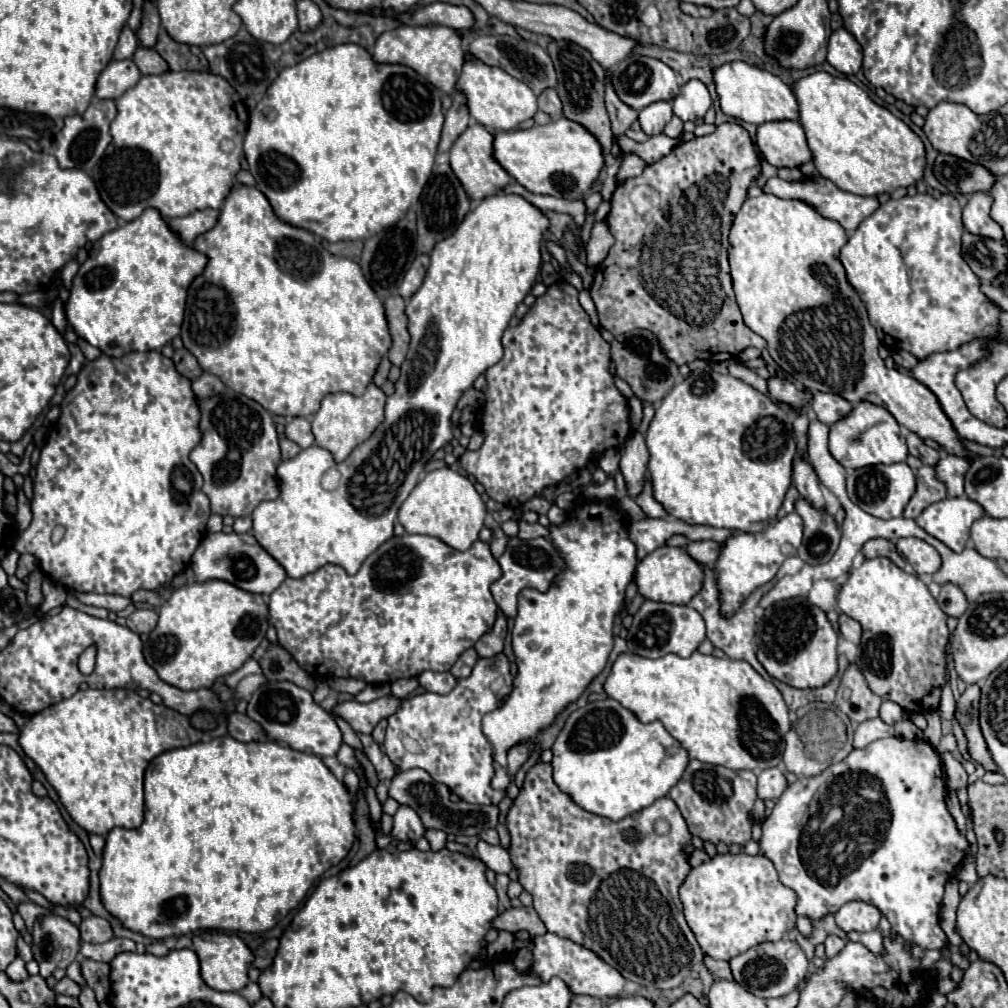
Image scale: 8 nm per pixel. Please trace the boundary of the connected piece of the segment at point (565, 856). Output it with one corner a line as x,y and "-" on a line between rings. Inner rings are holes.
538,762
526,774
524,788
510,808
506,826
512,836
510,856
520,872
520,884
532,894
534,910
540,914
548,932
586,946
626,980
646,988
676,988
690,974
692,966
704,958
686,924
678,898
678,886
690,872
690,864
682,854
682,848
690,844
690,832
672,798
664,796
638,814
626,816
622,822
610,822
570,802
554,786
552,766
-
658,818
670,822
668,836
654,832

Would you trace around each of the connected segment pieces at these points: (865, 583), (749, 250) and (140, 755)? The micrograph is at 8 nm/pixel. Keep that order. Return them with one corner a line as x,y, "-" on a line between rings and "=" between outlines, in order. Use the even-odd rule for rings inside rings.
872,558
864,560
860,568
852,568
846,584
838,594
838,608
850,618
862,624
862,642
858,646
856,664
866,674
870,688
882,698
900,704
908,712
922,712
930,708
938,708
940,694
946,684
946,662
944,662
944,646
950,638
946,628
946,614
940,610
936,598
930,594
928,586
916,576
898,568
890,558
=
772,194
748,198
734,216
728,252
736,302
744,316
744,324
768,342
768,352
774,362
810,392
840,394
852,404
866,398
868,402
890,410
900,426
906,426
920,438
932,438
942,444
948,454
968,456
966,448
958,440
958,434
954,434
950,420
946,414
942,414
934,394
930,394
930,390
926,390
926,386
922,386
922,382
916,378
906,376
896,368
886,368
884,360
880,358
880,340
876,330
868,322
866,308
856,290
848,284
844,266
838,260
846,238
848,236
838,222
822,218
812,206
800,200
782,200
=
78,690
72,698
62,700
46,710
28,718
28,722
20,728
18,744
22,746
24,754
32,758
38,768
44,772
46,780
58,792
60,802
76,820
90,834
106,836
112,828
138,828
144,820
144,792
142,780
144,770
152,758
166,750
192,746
200,742
202,734
186,722
186,716
164,706
154,704
148,698
142,698
134,690

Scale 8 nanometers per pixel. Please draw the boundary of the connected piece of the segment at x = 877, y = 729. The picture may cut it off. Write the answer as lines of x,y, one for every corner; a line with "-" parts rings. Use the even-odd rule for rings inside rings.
880,718
864,720
854,730
854,748
866,748
870,742
894,736
894,730
890,724
882,722

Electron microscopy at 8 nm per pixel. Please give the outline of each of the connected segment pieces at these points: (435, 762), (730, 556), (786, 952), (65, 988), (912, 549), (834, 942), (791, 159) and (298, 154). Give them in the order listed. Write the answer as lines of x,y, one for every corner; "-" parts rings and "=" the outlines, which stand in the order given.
496,654
492,658
480,658
468,678
458,680
456,688
450,694
418,694
404,698
398,706
398,710
388,718
386,738
384,738
384,752
392,760
392,764
398,770
410,770
410,768
424,768
436,782
446,784
456,796
460,796
464,802
470,804
498,804
506,792
494,790
490,786
490,780
494,778
494,766
492,766
492,744
482,734
482,716
496,710
502,700
512,692
512,676
510,676
510,662
504,654
=
796,512
786,514
776,524
770,524
766,530
758,534
738,534
736,532
730,538
726,538
714,562
716,584
720,592
718,596
720,614
730,618
756,588
768,584
776,576
782,562
790,556
796,556
800,542
802,542
802,518
=
792,940
764,942
730,960
734,980
746,990
750,990
752,994
758,994
762,998
778,998
782,994
792,992
808,974
808,966
810,962
804,956
802,948
=
64,976
56,986
54,986
56,994
64,994
64,996
78,996
80,994
80,986
76,982
72,982
68,976
=
900,538
896,544
900,556
914,568
916,574
934,574
940,570
942,560
936,548
920,538
=
828,934
828,936
826,936
826,940
824,940
824,946
826,946
826,958
832,958
834,954
838,954
838,950
842,950
844,940
842,940
840,936
=
796,120
764,122
756,130
756,146
766,162
776,168
798,168
810,162
806,134
=
340,44
340,46
326,48
324,52
318,52
310,58
298,62
296,66
282,70
282,74
278,74
278,78
268,88
262,104
258,104
254,108
254,112
250,116
248,132
244,138
244,156
248,160
250,174
254,176
258,190
262,190
262,194
266,194
270,206
274,208
274,214
282,222
304,228
328,242
372,238
374,234
378,234
378,230
384,230
386,226
392,226
394,222
404,218
408,208
420,198
422,188
426,186
426,182
430,178
434,158
436,158
436,148
440,142
442,124
444,124
440,98
442,98
442,90
432,86
428,80
424,80
412,68
400,66
400,64
378,64
358,44

